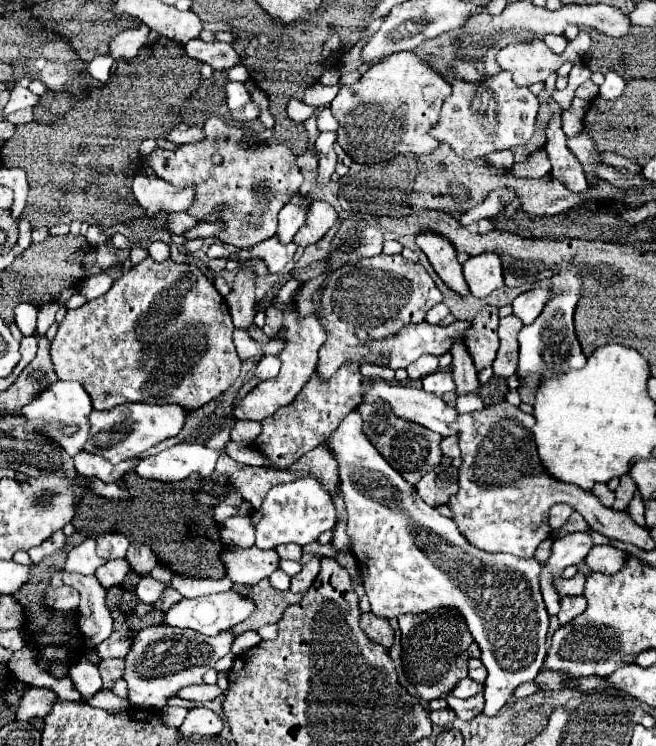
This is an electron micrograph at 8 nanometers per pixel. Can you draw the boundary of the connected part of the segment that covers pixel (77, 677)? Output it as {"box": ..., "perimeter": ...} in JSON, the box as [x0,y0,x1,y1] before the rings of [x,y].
{"box":[67,657,101,701],"perimeter":[[[85,657],[77,659],[77,663],[69,665],[67,677],[73,681],[73,687],[81,693],[81,701],[91,699],[97,691],[101,691],[101,677],[95,663],[89,663]]]}

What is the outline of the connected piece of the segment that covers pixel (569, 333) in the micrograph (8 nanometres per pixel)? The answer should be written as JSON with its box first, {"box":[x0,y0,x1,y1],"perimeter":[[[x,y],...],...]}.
{"box":[517,265,585,377],"perimeter":[[[569,265],[559,271],[553,279],[553,289],[557,291],[551,301],[545,305],[543,313],[531,323],[525,325],[519,333],[519,371],[517,375],[523,377],[527,373],[545,373],[547,367],[547,377],[555,377],[565,373],[567,369],[579,369],[585,365],[585,355],[581,351],[581,345],[575,337],[575,327],[573,327],[573,313],[577,307],[577,301],[581,299],[581,275],[579,269]]]}

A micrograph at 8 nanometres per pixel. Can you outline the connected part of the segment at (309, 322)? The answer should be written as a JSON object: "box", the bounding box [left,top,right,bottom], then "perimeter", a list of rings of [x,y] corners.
{"box":[231,305,325,421],"perimeter":[[[289,305],[285,309],[285,349],[279,353],[281,359],[281,371],[275,379],[263,381],[259,383],[255,389],[251,389],[239,403],[237,407],[231,411],[233,419],[249,419],[249,421],[263,421],[265,417],[273,415],[279,407],[289,405],[297,393],[305,387],[307,379],[315,373],[315,365],[317,365],[317,351],[319,347],[325,343],[325,329],[319,323],[317,315],[309,315],[305,319],[297,317],[297,309],[293,311],[293,305]]]}

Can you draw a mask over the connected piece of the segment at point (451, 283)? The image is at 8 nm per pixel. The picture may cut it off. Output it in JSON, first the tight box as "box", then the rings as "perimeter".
{"box":[415,233,469,297],"perimeter":[[[421,233],[421,235],[417,235],[415,243],[427,255],[429,263],[433,265],[433,269],[441,277],[441,281],[449,289],[453,289],[457,295],[465,297],[469,293],[469,287],[463,279],[461,265],[455,259],[457,253],[455,253],[453,245],[445,237],[435,235],[435,233]]]}

